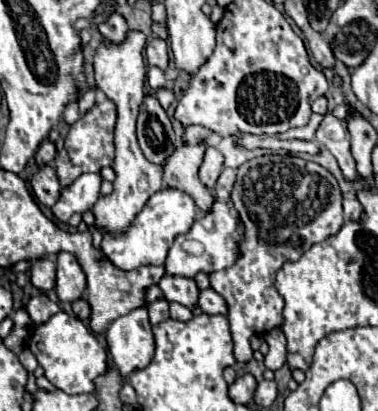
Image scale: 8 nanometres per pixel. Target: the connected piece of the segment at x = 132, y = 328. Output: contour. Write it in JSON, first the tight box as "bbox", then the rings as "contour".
{"bbox":[107,309,155,379],"contour":[[[135,309],[115,319],[107,329],[109,355],[121,379],[127,379],[133,371],[145,369],[155,351],[153,341],[139,337],[139,315],[145,317],[145,309]]]}

